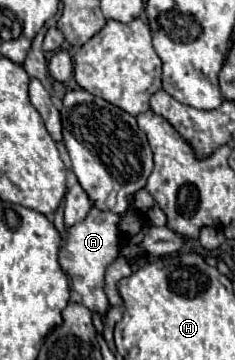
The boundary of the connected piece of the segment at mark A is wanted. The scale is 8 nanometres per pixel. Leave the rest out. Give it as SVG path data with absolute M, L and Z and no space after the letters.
M93 207L85 221L81 221L77 227L69 229L69 239L59 249L59 263L65 269L65 273L69 275L73 289L81 295L81 303L89 311L99 313L103 319L109 309L109 299L103 291L103 275L105 275L105 269L119 257L119 251L117 251L119 239L121 239L121 233L117 229L119 219L121 219L121 215L97 211L97 207Z

